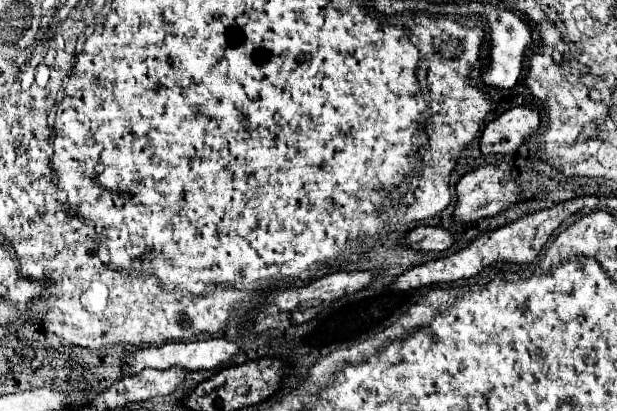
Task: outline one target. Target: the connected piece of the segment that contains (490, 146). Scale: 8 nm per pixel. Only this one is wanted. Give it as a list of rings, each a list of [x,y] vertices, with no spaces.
[[[512,108],[492,120],[480,138],[482,154],[510,154],[538,130],[540,116],[530,108]]]

